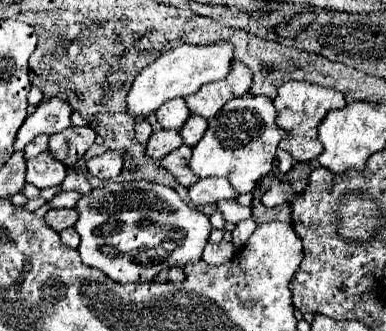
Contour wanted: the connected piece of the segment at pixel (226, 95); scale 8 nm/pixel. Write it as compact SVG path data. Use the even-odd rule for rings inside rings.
M234 61L230 65L230 71L224 79L212 81L200 87L198 93L186 97L190 113L196 113L204 119L212 119L222 105L226 105L234 97L242 97L248 93L252 83L252 73L244 63Z

